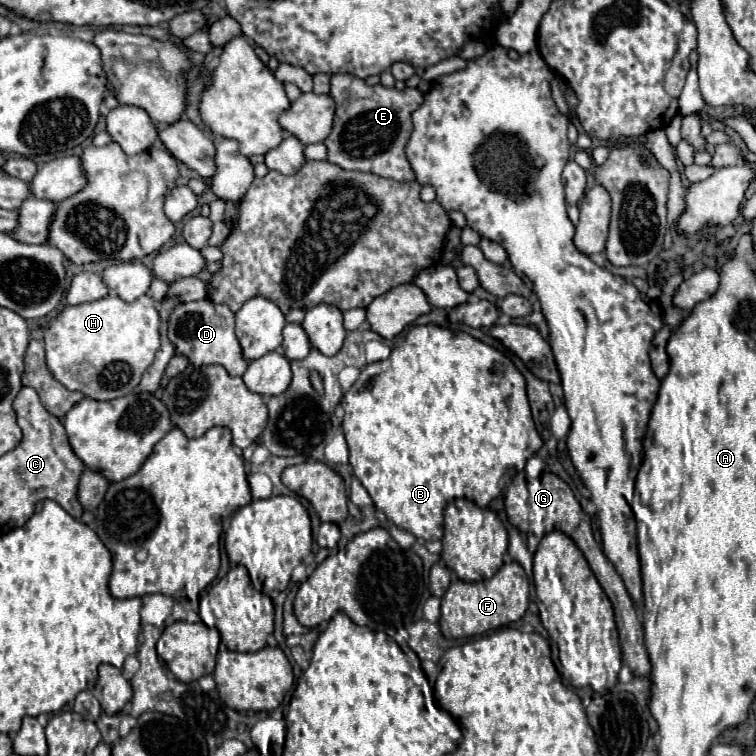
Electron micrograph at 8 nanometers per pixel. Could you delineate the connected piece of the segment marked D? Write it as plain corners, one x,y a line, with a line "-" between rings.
210,299
178,303
166,323
168,339
176,347
176,355
188,355
188,363
202,365
222,365
228,375
242,375
248,367
248,361
242,357
240,343
234,335
234,313
226,305
216,305

